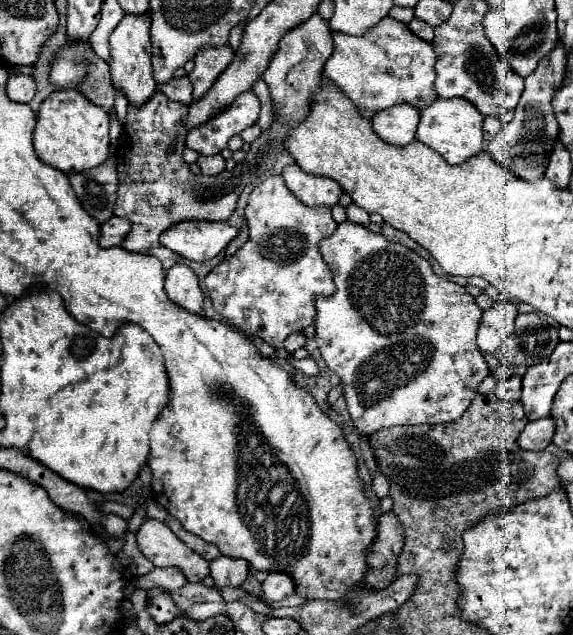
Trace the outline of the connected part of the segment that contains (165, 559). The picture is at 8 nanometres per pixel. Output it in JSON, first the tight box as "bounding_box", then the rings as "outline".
{"bounding_box":[136,517,210,583],"outline":[[[144,517],[136,531],[136,543],[142,555],[156,567],[178,567],[192,583],[202,581],[210,573],[208,561],[180,543],[174,531],[170,531],[170,527],[162,521]]]}

